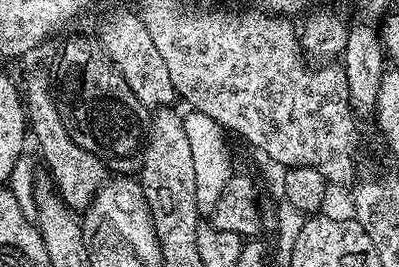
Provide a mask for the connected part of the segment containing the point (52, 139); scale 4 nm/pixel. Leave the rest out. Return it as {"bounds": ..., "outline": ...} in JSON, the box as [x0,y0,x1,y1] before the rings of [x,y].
{"bounds":[24,70,108,212],"outline":[[[34,70],[27,76],[26,86],[24,82],[24,101],[28,130],[32,135],[33,145],[34,142],[38,145],[43,160],[50,165],[50,174],[54,177],[53,189],[68,209],[75,212],[85,211],[98,189],[108,181],[105,164],[96,156],[92,156],[92,152],[80,148],[80,144],[72,140],[68,128],[64,128],[58,111],[58,100],[47,71],[45,74],[42,70]]]}

